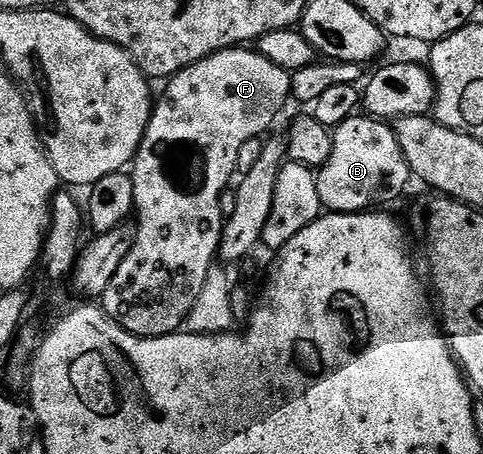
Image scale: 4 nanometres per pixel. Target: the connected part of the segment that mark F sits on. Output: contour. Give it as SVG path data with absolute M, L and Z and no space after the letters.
M230 49L227 51L216 51L214 55L209 55L205 59L200 59L197 63L192 63L190 67L184 67L176 75L172 76L164 84L165 92L159 95L153 108L153 116L149 119L149 124L145 130L145 136L141 142L141 148L137 150L137 157L131 164L131 178L133 181L133 205L135 208L135 226L137 236L135 245L127 257L123 257L123 265L119 265L119 273L111 277L111 285L107 285L104 295L100 296L99 303L106 315L114 319L124 331L131 332L144 339L154 339L180 332L185 326L185 319L191 312L191 307L195 303L199 291L207 279L210 266L218 258L217 247L221 244L221 229L223 226L223 216L221 214L221 195L230 186L229 178L234 178L237 162L239 161L239 149L247 145L247 141L261 139L266 134L265 130L277 119L277 114L281 111L285 99L290 98L289 79L277 79L279 65L274 65L268 61L255 49Z

